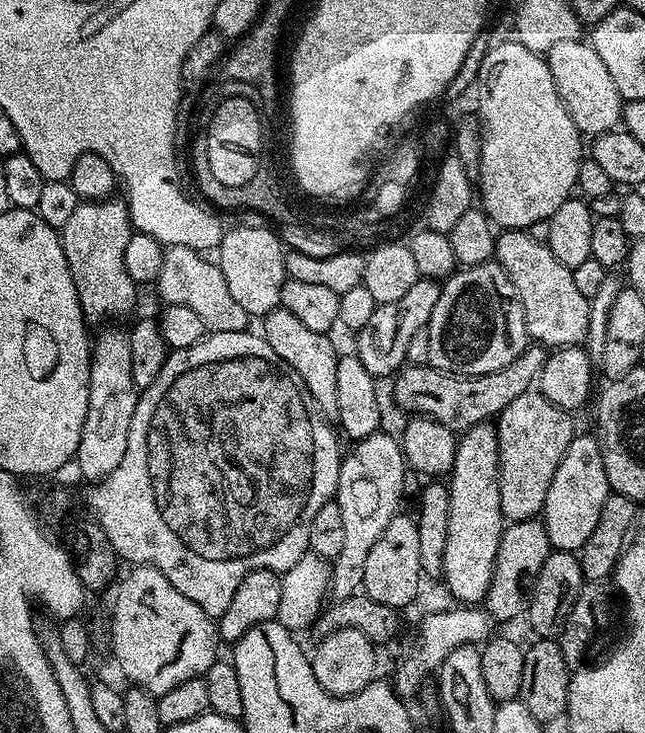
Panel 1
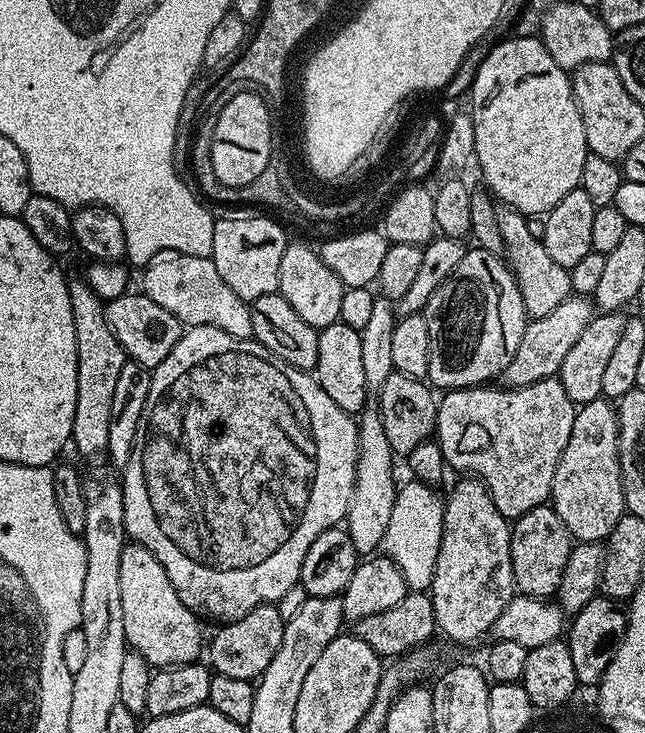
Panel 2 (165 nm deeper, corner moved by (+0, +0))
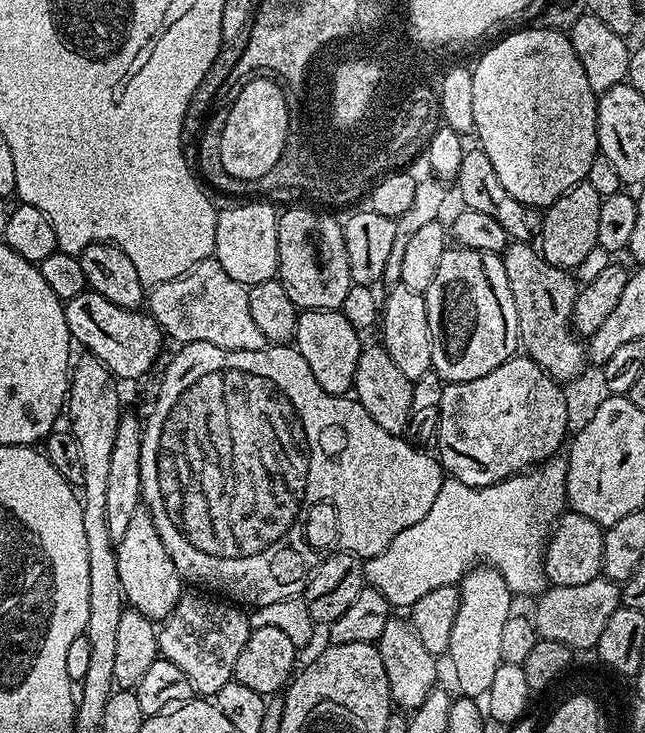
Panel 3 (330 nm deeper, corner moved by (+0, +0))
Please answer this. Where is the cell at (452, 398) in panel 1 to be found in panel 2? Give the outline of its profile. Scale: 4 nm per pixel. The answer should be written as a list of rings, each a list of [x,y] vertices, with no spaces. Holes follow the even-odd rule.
[[[573,294],[564,299],[562,306],[550,310],[550,314],[542,314],[542,318],[537,320],[529,319],[524,326],[522,342],[518,342],[518,350],[510,366],[506,366],[502,373],[503,383],[510,388],[521,388],[556,376],[566,354],[581,337],[582,330],[585,330],[587,324],[592,321],[593,315],[593,301],[587,295]]]

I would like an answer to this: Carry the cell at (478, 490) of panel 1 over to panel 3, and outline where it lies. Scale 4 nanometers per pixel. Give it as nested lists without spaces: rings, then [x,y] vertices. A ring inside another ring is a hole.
[[[477,566],[471,572],[465,573],[458,587],[459,610],[454,618],[453,629],[450,632],[450,646],[446,654],[452,664],[458,692],[478,700],[487,695],[495,671],[503,663],[499,646],[503,625],[514,610],[512,608],[514,595],[506,586],[500,572],[487,566]]]

